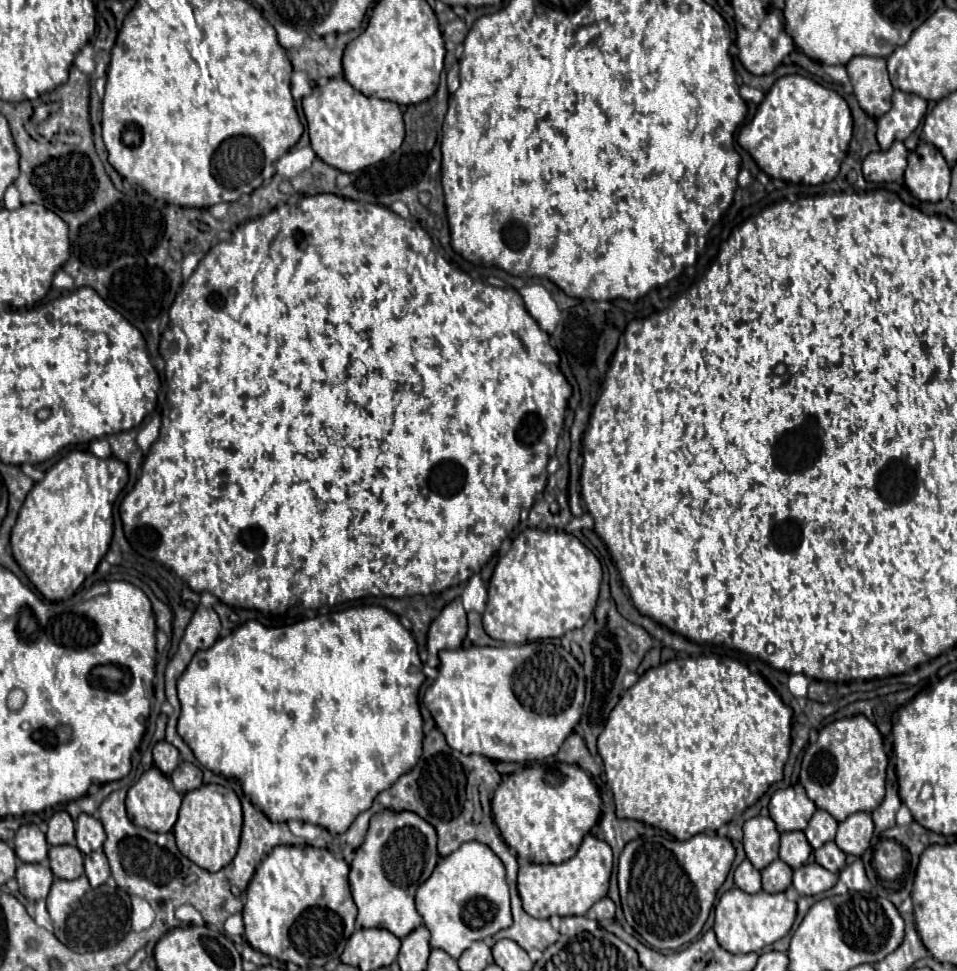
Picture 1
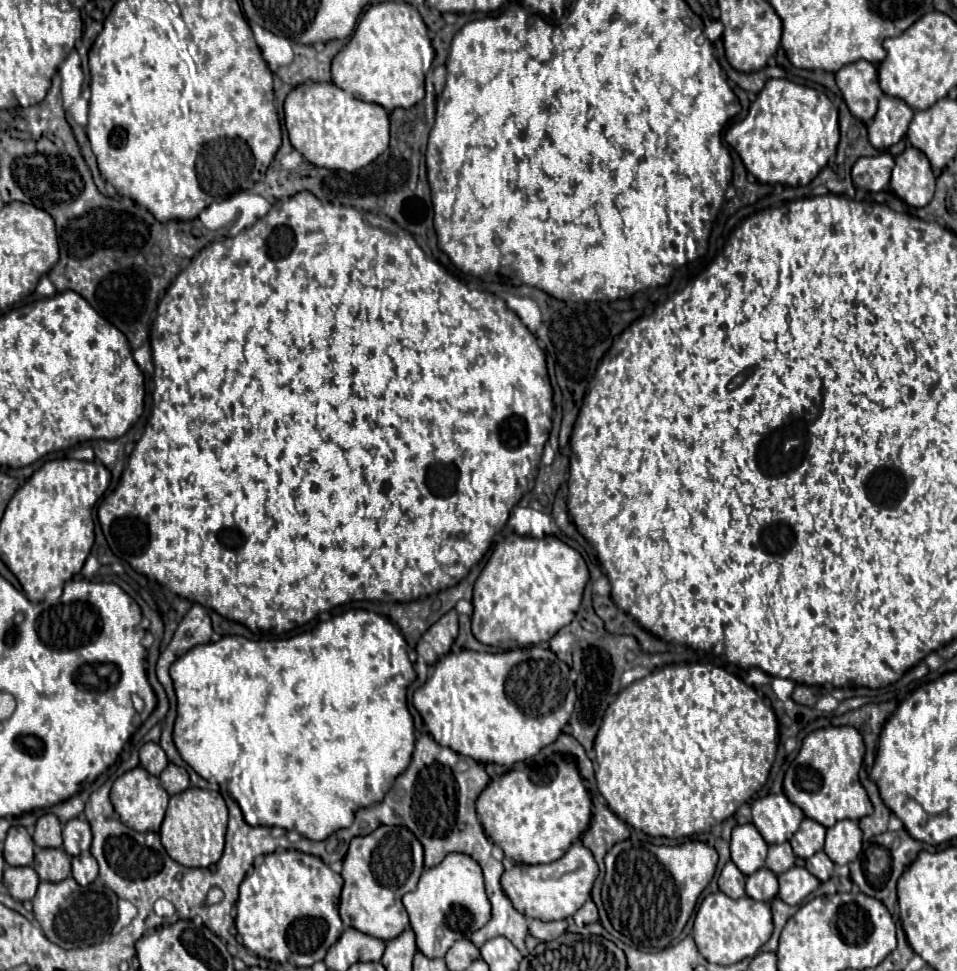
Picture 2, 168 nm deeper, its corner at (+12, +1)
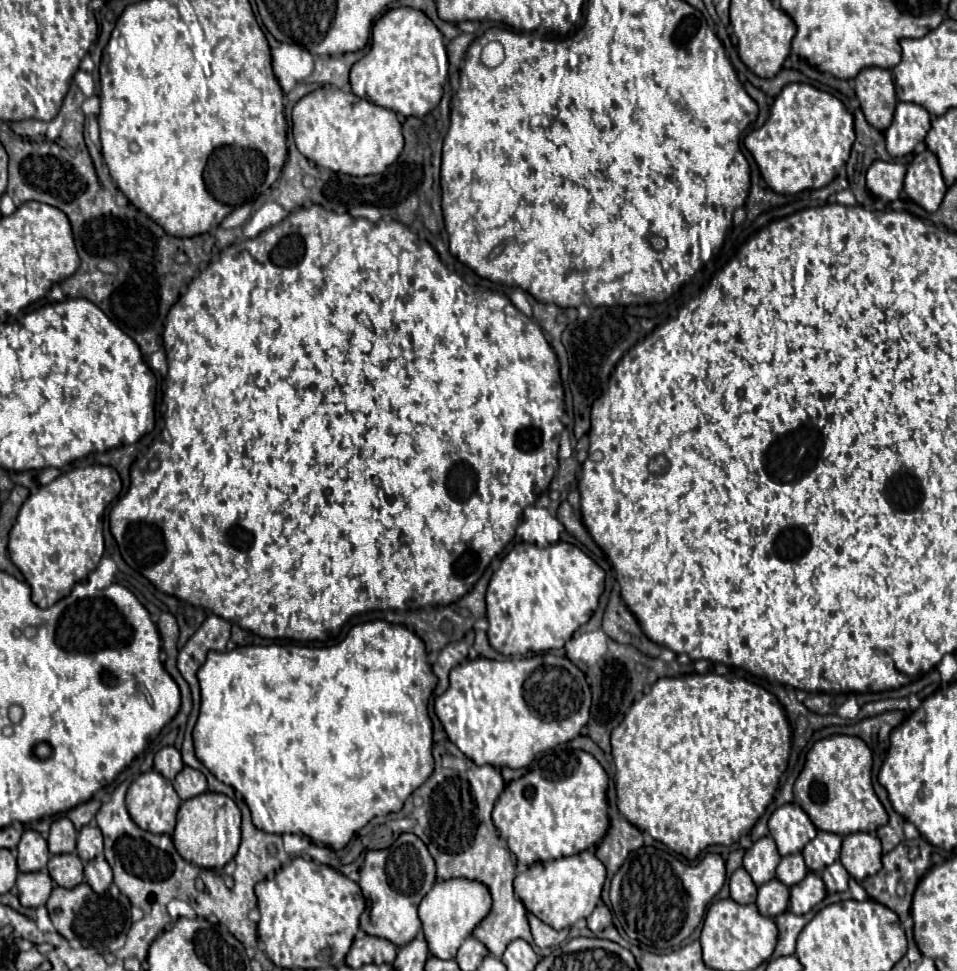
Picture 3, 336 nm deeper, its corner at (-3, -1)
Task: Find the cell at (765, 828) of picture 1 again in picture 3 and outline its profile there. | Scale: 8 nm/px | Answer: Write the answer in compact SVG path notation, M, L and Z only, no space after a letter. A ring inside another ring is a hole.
M763 836L749 850L745 850L743 868L749 872L753 882L761 886L767 880L775 878L779 860L781 860L781 854L775 846L775 840L771 836Z

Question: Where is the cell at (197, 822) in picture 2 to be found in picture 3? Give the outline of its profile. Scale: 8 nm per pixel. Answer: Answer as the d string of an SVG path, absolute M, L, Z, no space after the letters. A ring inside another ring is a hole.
M203 792L181 804L173 842L177 852L187 862L199 868L221 870L237 854L239 838L241 838L241 810L229 796L217 792Z

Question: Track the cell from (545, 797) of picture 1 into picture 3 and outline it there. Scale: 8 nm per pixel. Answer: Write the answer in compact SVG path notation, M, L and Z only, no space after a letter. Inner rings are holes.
M583 750L557 752L555 770L533 768L519 780L513 780L505 786L493 808L493 824L499 830L499 834L507 840L509 850L517 856L517 862L521 864L547 862L579 854L585 848L597 846L609 828L607 796L605 796L607 782L609 782L607 772L591 754Z

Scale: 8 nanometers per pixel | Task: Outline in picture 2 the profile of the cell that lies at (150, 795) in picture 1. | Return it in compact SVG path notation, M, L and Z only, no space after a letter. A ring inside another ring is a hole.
M142 766L122 774L114 782L112 792L110 792L110 800L112 800L114 810L120 816L120 822L126 824L132 830L138 830L138 832L158 832L160 830L160 824L164 820L164 812L166 812L166 806L168 806L168 798L170 796L160 786L160 780L152 774L148 774Z

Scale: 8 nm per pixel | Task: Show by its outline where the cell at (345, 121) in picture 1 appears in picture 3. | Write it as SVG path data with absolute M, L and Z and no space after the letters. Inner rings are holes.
M321 86L295 104L293 138L305 158L321 168L349 176L379 174L393 164L403 150L401 122L393 110L333 86Z

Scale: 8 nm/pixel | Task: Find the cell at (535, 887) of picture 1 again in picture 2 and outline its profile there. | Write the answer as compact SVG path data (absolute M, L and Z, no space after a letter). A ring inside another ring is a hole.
M574 842L570 850L560 858L546 864L518 864L512 870L506 870L502 874L502 890L510 898L512 906L524 914L526 918L538 918L542 922L552 920L564 920L570 918L588 898L592 884L598 876L596 860L592 858L592 852L582 844Z

